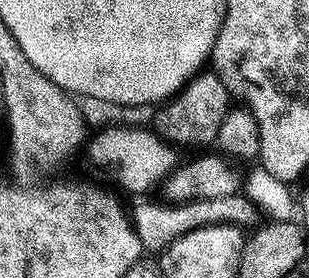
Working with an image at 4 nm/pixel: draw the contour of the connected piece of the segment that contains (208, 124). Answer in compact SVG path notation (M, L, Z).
M199 73L178 92L169 101L163 102L157 108L158 111L154 115L153 130L161 135L167 143L173 145L175 148L181 147L202 147L198 149L206 149L206 147L215 142L220 133L220 125L224 121L224 117L230 112L232 106L232 96L230 90L224 85L224 81L220 81L220 77L213 73Z

